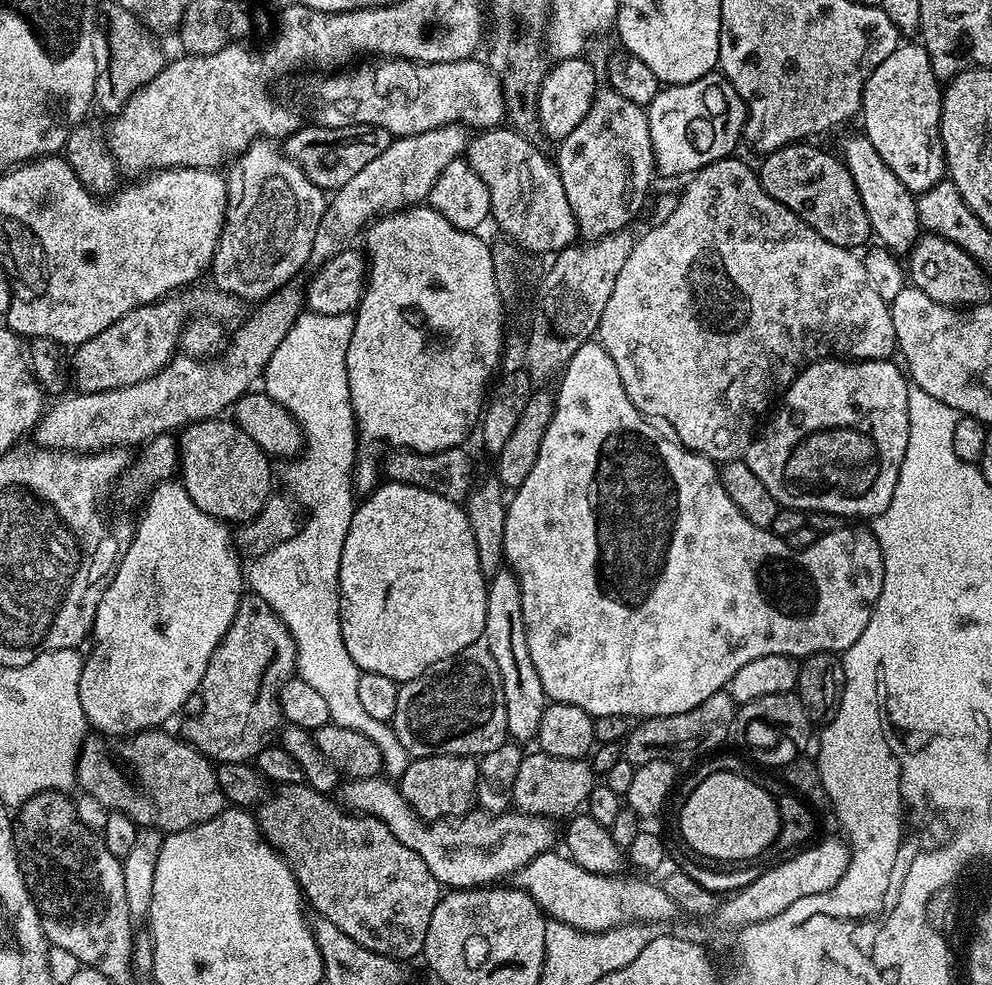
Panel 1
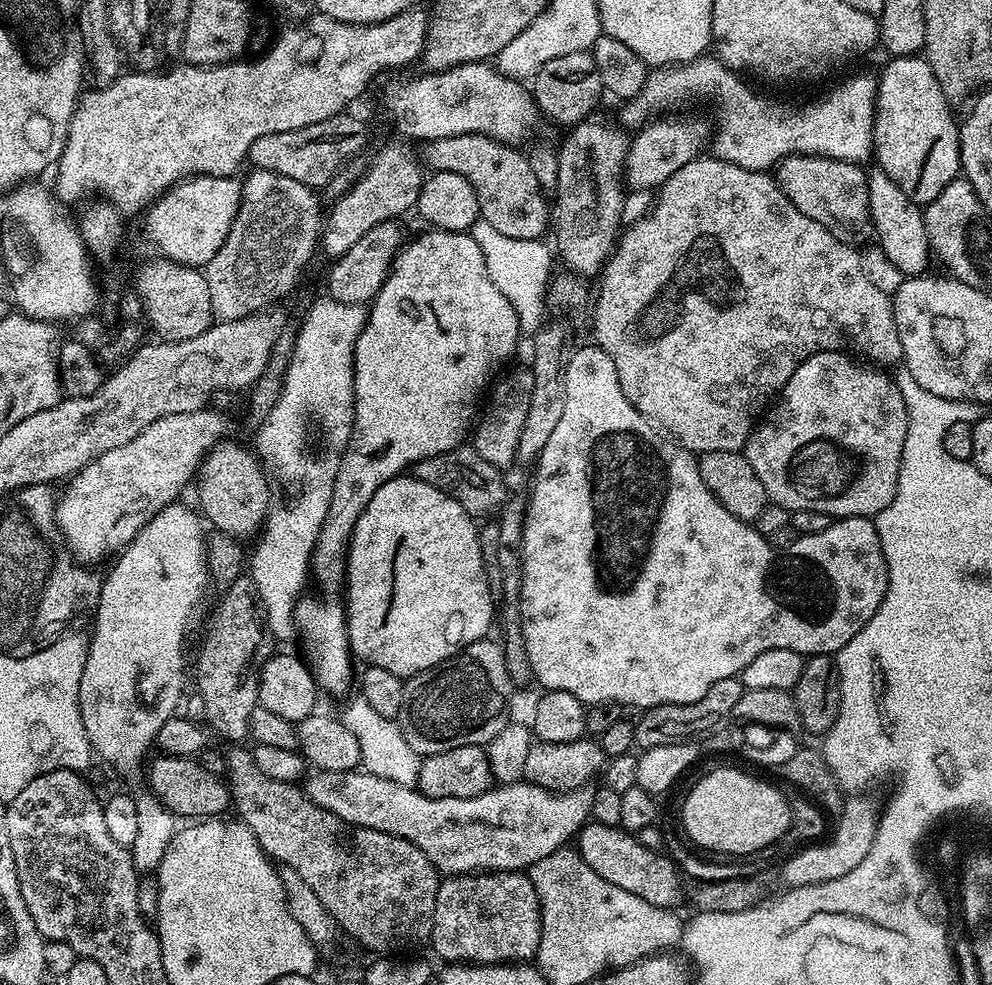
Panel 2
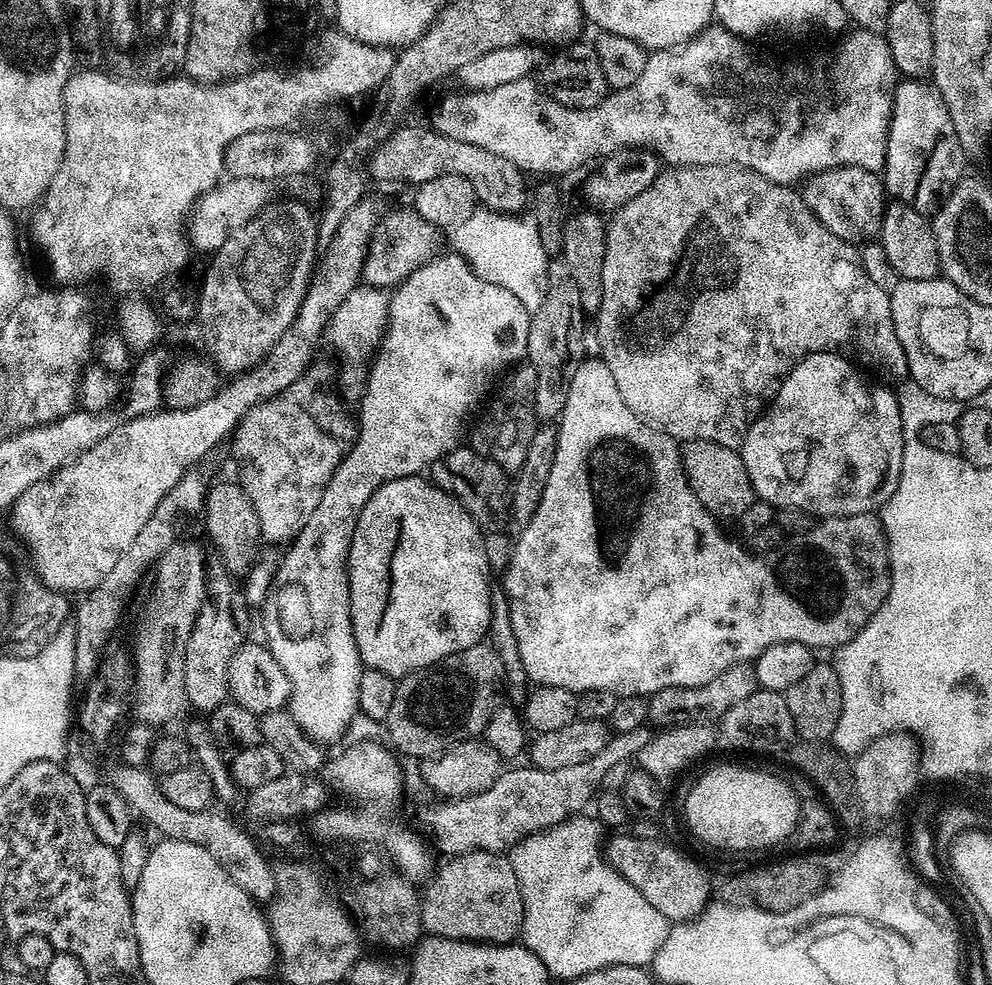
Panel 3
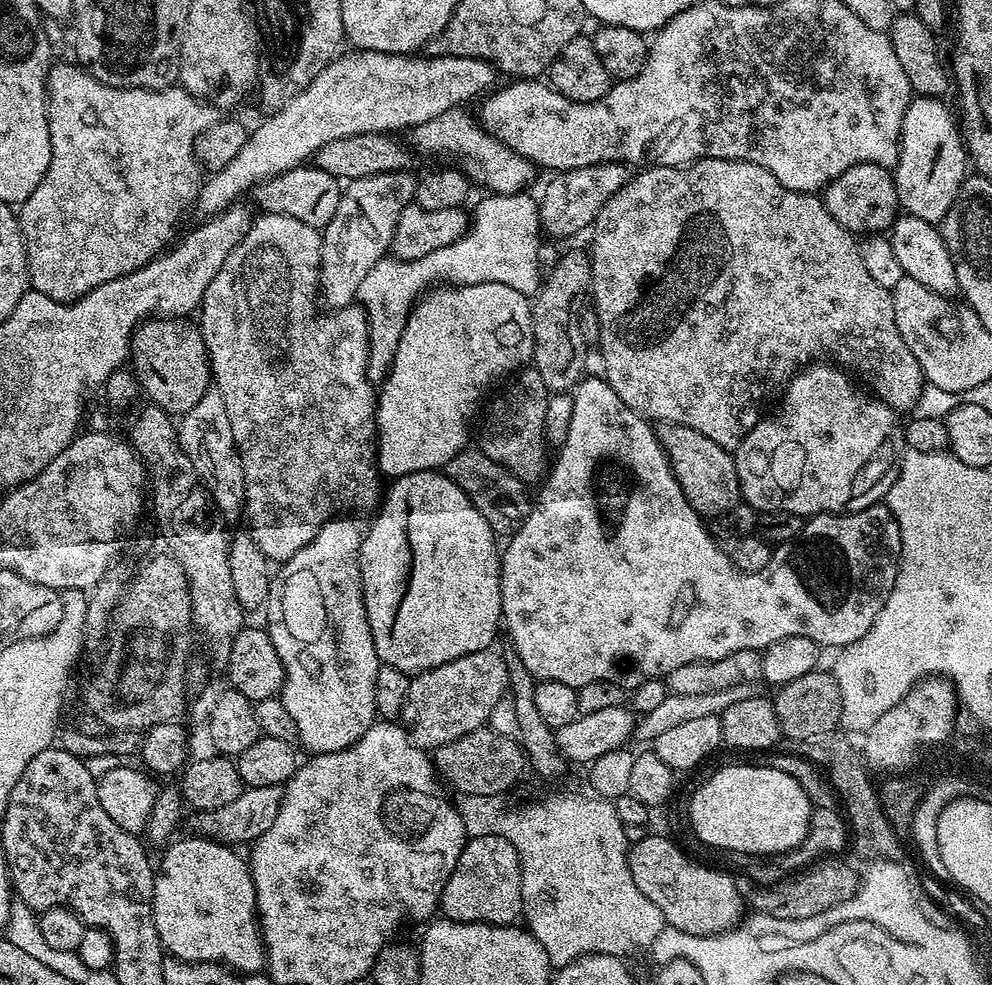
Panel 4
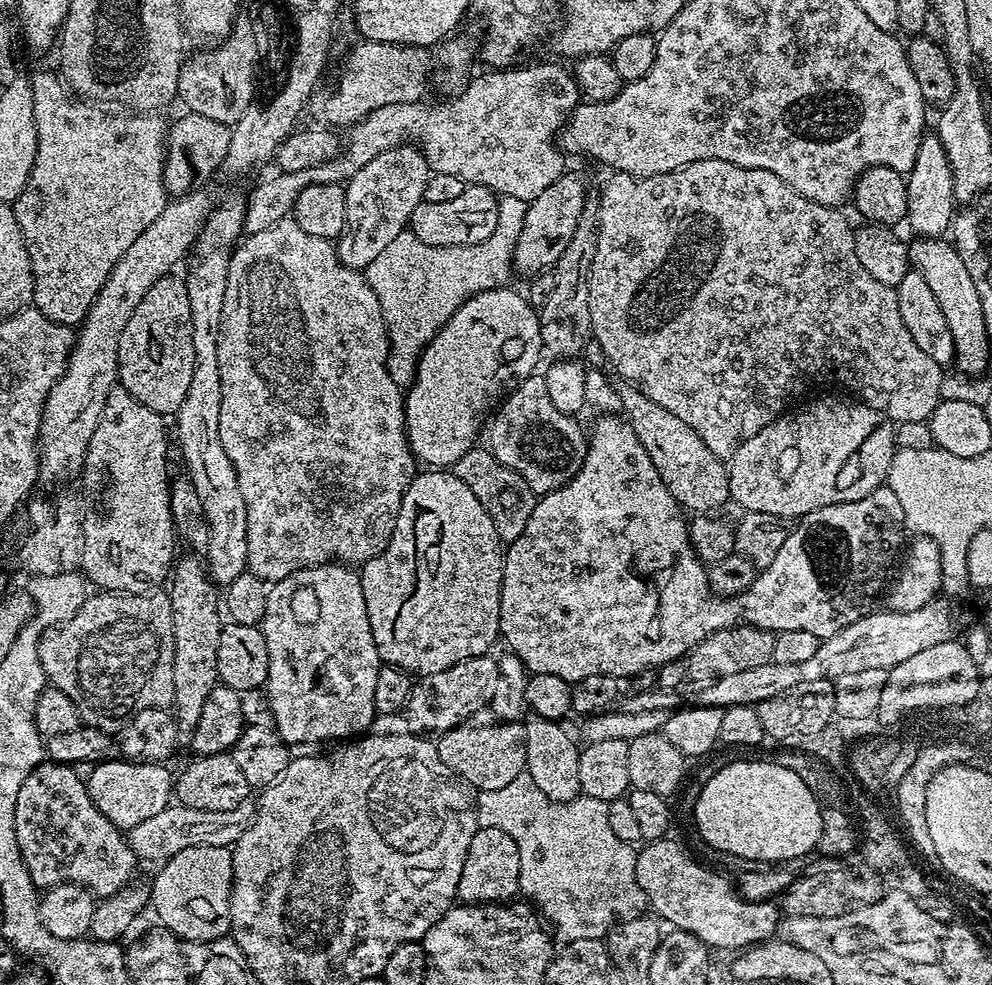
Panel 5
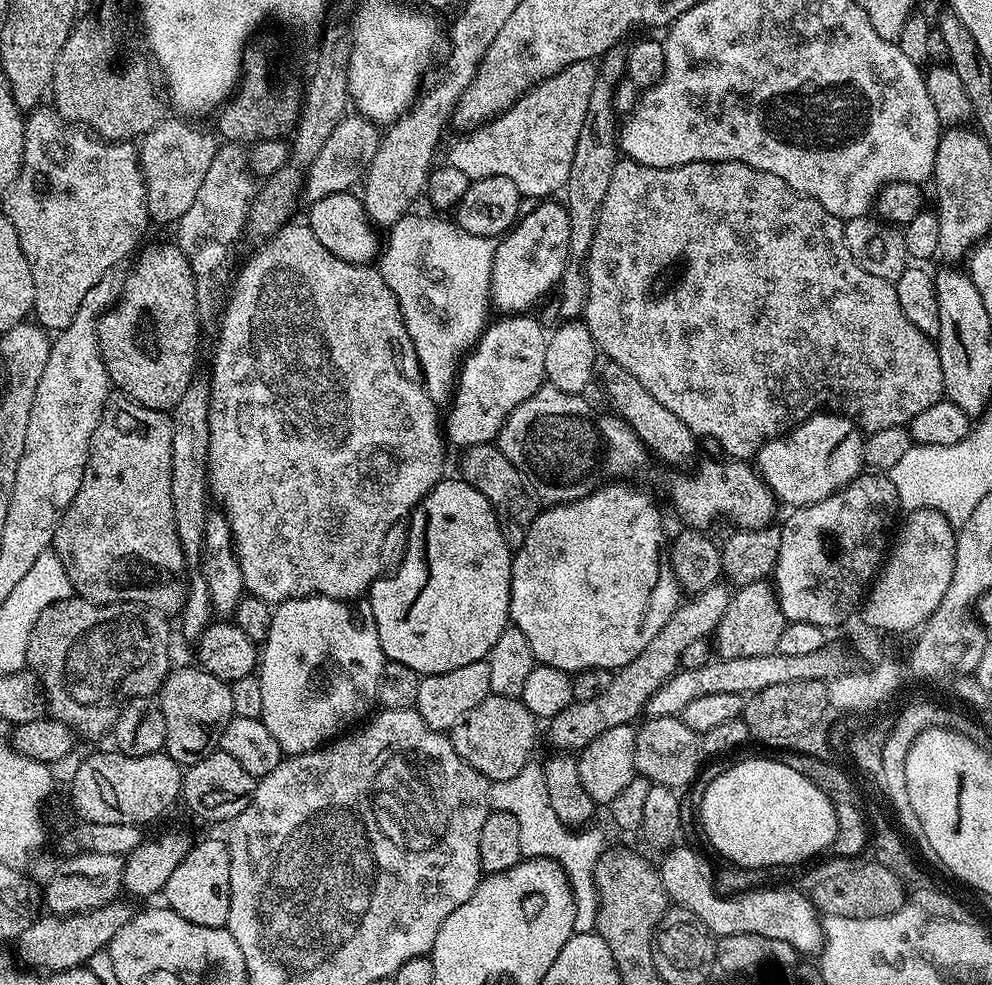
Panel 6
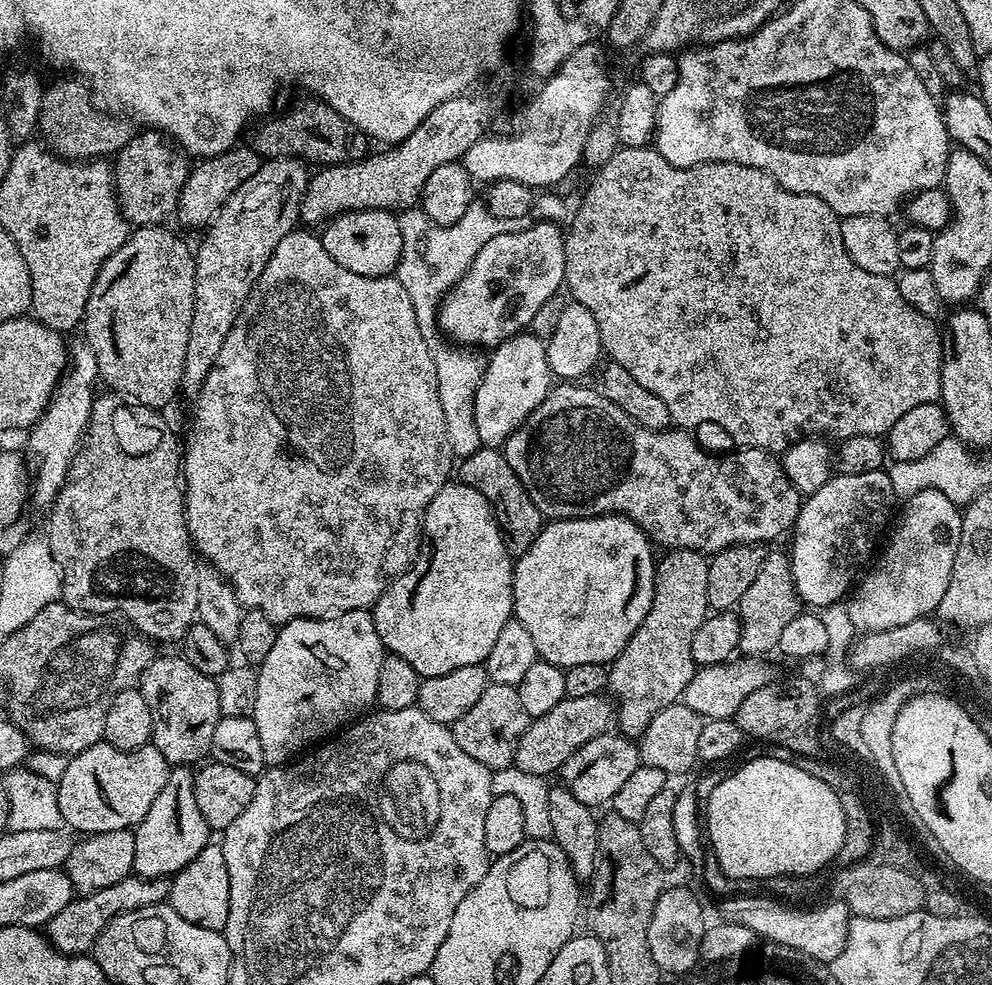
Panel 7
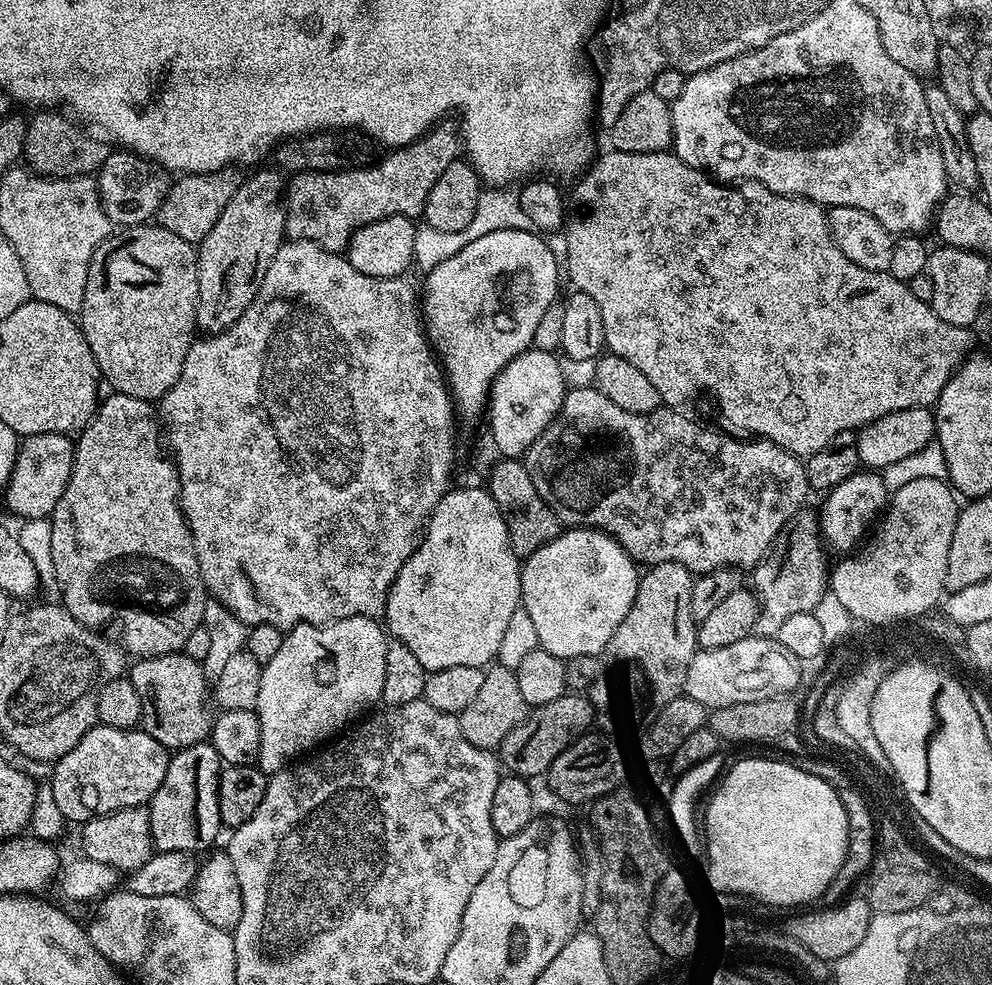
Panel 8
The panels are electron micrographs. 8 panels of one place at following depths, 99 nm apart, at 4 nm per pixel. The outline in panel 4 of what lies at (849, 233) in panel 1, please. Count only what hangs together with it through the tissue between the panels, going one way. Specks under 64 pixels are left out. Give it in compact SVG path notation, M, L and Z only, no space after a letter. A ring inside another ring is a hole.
M855 164L823 189L822 199L830 218L853 234L884 234L897 218L900 203L896 193L896 178L889 169L877 164Z

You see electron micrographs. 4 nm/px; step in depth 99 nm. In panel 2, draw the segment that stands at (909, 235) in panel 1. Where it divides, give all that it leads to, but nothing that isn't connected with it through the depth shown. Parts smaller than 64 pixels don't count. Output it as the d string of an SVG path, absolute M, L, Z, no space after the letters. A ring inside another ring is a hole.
M869 171L867 178L872 227L880 248L886 250L890 262L894 262L894 266L898 266L898 270L902 270L905 277L927 273L929 271L930 249L921 205L906 198L906 194L902 194L902 190L898 190L896 183L884 172Z

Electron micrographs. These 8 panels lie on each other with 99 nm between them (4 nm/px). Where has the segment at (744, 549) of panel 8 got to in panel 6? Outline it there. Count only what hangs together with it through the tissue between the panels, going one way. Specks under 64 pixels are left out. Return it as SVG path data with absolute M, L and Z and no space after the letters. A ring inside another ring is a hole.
M547 382L522 406L518 406L506 418L498 437L498 447L506 458L528 481L537 501L545 505L569 504L595 492L597 488L619 481L627 472L636 472L650 461L650 453L634 434L634 430L619 416L611 411L595 412L584 401L583 395L574 392L563 392ZM729 459L728 464L719 464L716 460L708 460L696 468L693 476L676 476L668 484L668 496L676 507L676 512L685 520L687 527L692 530L708 530L719 516L733 520L736 528L766 528L773 523L772 515L778 509L776 495L765 486L755 467L743 460Z

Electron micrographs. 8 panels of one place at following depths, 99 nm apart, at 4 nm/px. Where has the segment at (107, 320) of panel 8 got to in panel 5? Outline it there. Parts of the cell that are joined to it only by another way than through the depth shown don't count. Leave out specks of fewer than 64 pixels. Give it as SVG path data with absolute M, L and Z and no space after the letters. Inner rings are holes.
M172 274L164 276L158 282L154 282L154 286L150 286L150 290L146 290L142 302L138 302L134 314L130 314L130 322L126 322L126 326L122 330L118 342L118 358L116 359L116 375L119 387L125 388L131 396L138 398L138 402L142 402L142 406L150 406L150 410L161 414L174 414L180 409L182 401L186 399L186 390L190 390L190 378L194 378L194 334L190 326L190 298L184 280L180 278L175 280L174 277L175 275Z

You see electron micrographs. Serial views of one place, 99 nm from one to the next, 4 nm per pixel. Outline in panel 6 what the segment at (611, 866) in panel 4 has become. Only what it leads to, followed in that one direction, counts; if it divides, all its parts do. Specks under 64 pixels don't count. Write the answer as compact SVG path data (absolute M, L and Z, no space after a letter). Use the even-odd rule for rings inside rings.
M530 762L514 774L514 778L497 780L488 789L488 807L494 812L505 812L518 822L518 846L524 858L553 860L568 879L572 888L572 897L576 903L574 933L590 932L596 927L596 883L594 870L600 861L600 855L606 851L604 836L596 828L584 826L577 830L568 827L558 820L550 806L549 795L546 794L546 782L543 781L541 765Z

